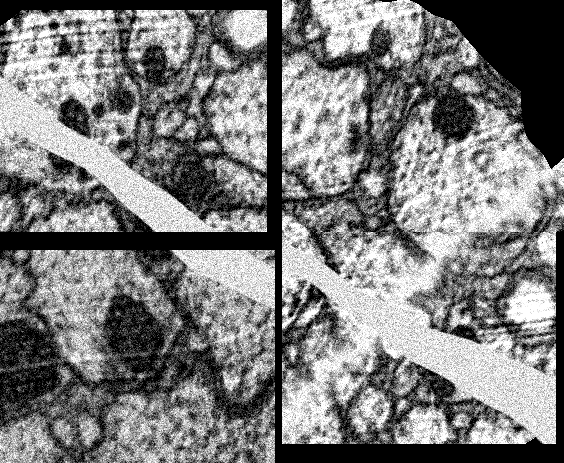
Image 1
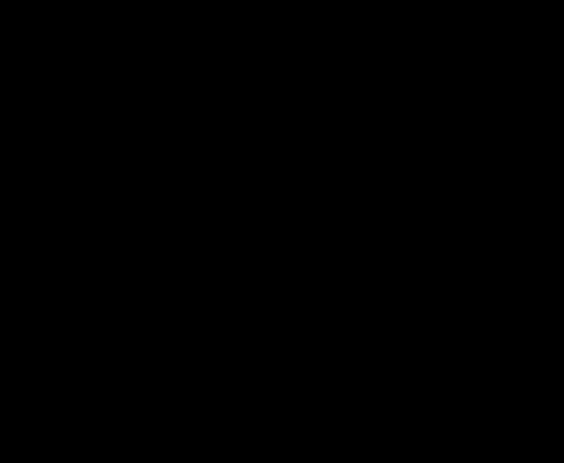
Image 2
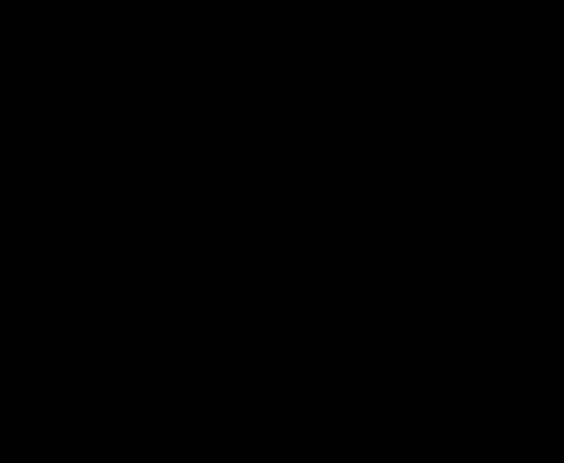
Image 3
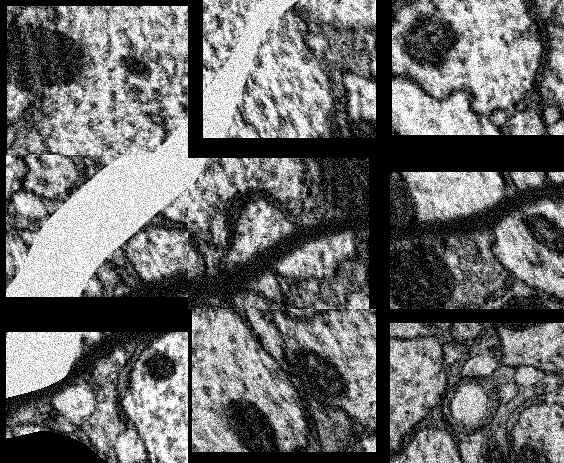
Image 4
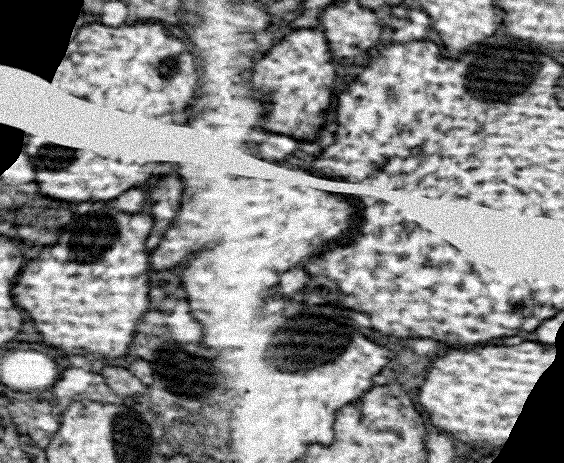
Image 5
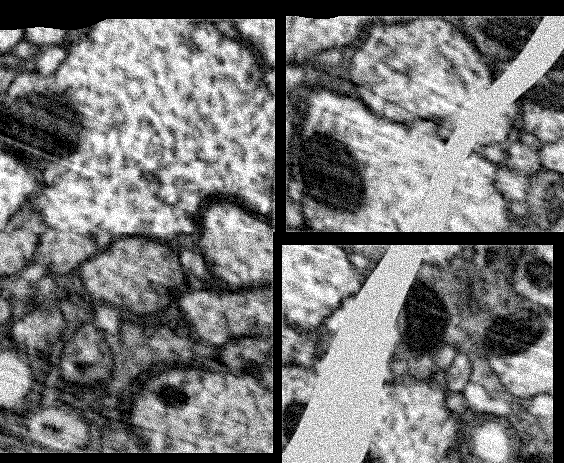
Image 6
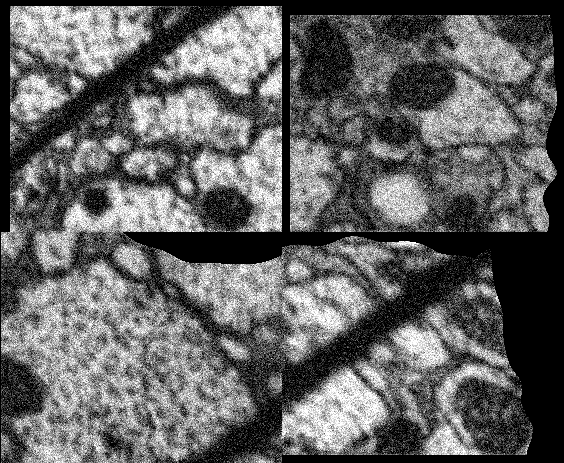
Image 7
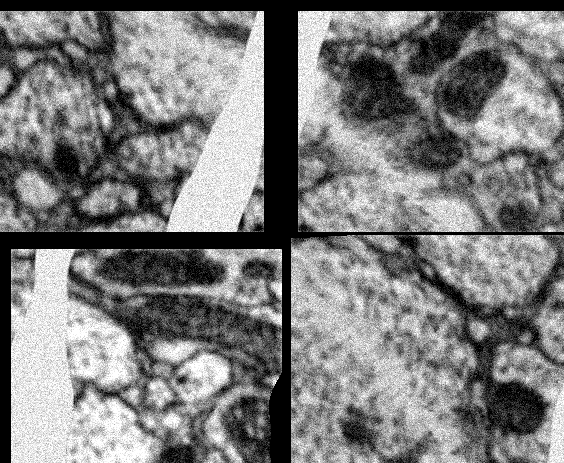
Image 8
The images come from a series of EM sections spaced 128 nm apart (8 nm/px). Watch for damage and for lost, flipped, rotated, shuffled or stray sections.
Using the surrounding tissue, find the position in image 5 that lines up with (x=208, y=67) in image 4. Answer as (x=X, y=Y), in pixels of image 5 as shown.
(x=442, y=194)

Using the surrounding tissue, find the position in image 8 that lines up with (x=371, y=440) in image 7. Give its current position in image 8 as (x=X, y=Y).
(x=435, y=16)

